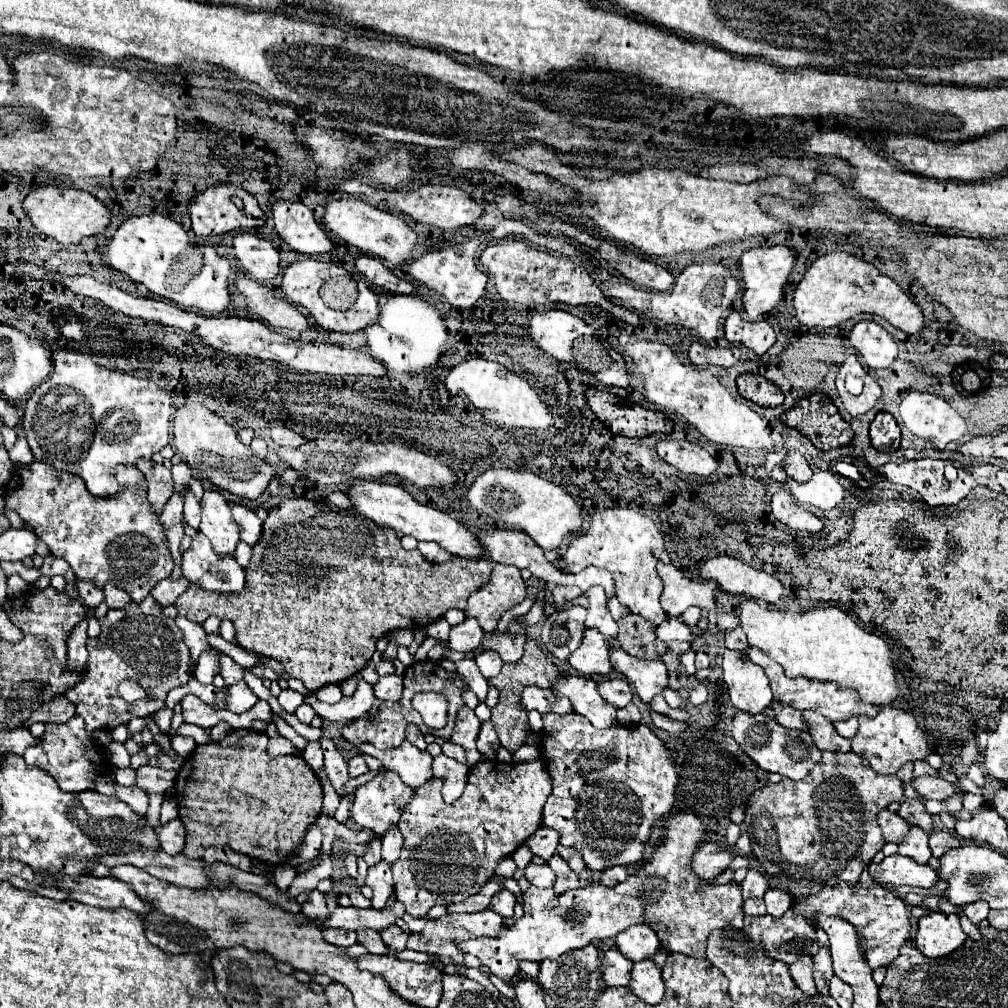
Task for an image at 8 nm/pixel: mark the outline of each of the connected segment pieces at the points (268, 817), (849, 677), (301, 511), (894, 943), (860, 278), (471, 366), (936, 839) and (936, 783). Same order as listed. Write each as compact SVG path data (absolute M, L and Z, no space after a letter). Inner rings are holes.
M231 730L223 740L209 740L207 744L197 746L185 758L175 780L175 792L179 818L187 828L187 844L183 850L187 858L203 860L203 852L209 846L225 844L253 860L261 860L269 866L279 866L287 864L295 850L303 844L309 826L313 826L321 814L321 782L301 756L269 756L267 744L269 736L265 732Z
M741 602L741 628L747 634L751 646L757 646L773 656L785 668L789 676L803 676L809 680L825 680L837 682L841 688L855 688L861 698L869 704L887 704L893 706L899 698L899 682L897 682L897 668L893 662L893 648L883 636L871 634L861 630L853 618L839 610L839 608L819 608L811 612L787 612L787 610L769 610L759 602Z
M285 498L279 506L271 508L265 522L263 522L263 532L259 542L253 546L253 556L249 566L245 568L245 588L241 592L205 592L199 590L195 586L189 586L187 592L183 592L177 602L177 614L185 616L187 620L195 622L195 624L203 624L209 616L217 616L217 618L225 618L231 620L235 624L235 632L237 632L237 644L249 652L255 652L259 656L267 656L267 658L275 658L281 660L285 672L291 678L297 678L305 684L305 688L309 692L317 692L321 686L327 684L341 684L343 680L351 678L353 674L361 672L367 662L371 660L373 652L375 652L375 644L381 636L399 630L399 628L407 628L407 630L415 630L419 628L427 628L431 622L443 618L443 614L449 608L465 608L467 598L477 592L481 586L485 586L485 582L489 582L489 574L493 570L493 564L485 558L479 560L469 560L469 558L459 558L457 562L447 562L447 564L433 564L429 562L425 556L421 556L419 550L403 550L401 542L397 538L397 534L393 530L385 530L381 526L377 526L375 522L369 522L369 518L361 518L361 514L357 514L355 510L343 510L343 508L335 508L323 502L315 502L315 500L307 500L307 498ZM281 562L285 562L285 566L289 566L289 570L277 570L277 566L281 566ZM281 574L285 574L285 578L293 578L293 582L281 582Z
M839 882L835 888L825 888L817 896L807 896L803 900L797 900L793 904L793 910L797 914L803 914L813 926L817 926L813 922L815 914L841 916L847 922L851 922L857 928L857 934L861 936L861 948L865 952L865 958L871 970L879 966L889 966L899 956L899 948L907 942L909 930L911 930L911 924L909 924L911 914L905 900L879 884L871 884L869 888L863 888L861 884L849 886L845 882Z
M829 252L817 258L805 272L805 278L795 286L793 304L797 318L805 326L831 328L863 312L879 314L907 334L919 334L925 326L923 310L899 288L897 282L881 274L871 262L847 252Z
M483 358L461 362L449 370L445 378L445 388L449 390L451 396L461 396L463 400L471 402L483 418L493 418L501 426L543 430L553 424L553 418L547 412L547 406L541 404L537 392L527 384L527 380L509 372L497 362L489 362Z
M941 830L941 832L933 832L933 834L931 834L929 846L931 846L933 856L935 856L935 858L941 858L947 850L951 850L951 848L959 848L961 842L959 842L959 838L957 838L953 832L945 832L945 830Z
M923 776L923 778L913 778L911 786L919 792L919 796L923 800L941 800L941 798L949 798L955 794L957 786L953 786L951 782L939 778L939 776Z

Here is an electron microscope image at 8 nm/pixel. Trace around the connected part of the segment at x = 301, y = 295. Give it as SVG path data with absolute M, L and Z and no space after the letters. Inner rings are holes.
M313 258L299 260L287 266L281 290L291 302L295 302L301 308L307 308L311 316L325 318L329 308L321 302L319 288L329 276L331 276L331 264Z

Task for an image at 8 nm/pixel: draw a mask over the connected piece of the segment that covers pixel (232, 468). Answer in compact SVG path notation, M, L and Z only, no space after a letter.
M185 404L175 412L173 440L177 454L193 468L195 478L209 480L213 486L219 486L235 496L255 500L263 494L273 478L275 470L263 460L255 458L251 450L239 442L233 426L225 418L213 414L211 410L203 410L201 406Z

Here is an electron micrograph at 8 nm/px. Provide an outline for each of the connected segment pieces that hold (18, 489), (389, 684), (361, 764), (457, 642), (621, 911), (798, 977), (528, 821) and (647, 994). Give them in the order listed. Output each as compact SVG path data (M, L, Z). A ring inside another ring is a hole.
M35 460L17 468L3 488L5 508L13 508L25 522L33 524L49 552L67 560L77 578L93 580L99 588L113 582L139 604L159 580L169 578L175 562L161 514L147 500L149 484L143 472L133 466L117 466L115 476L121 492L111 498L95 498L83 478Z
M397 674L383 676L373 686L373 690L375 690L375 698L379 700L397 700L401 698L401 692L403 692L403 678Z
M353 756L349 762L347 762L347 766L349 766L349 776L351 778L357 778L357 776L361 776L361 774L365 774L369 768L367 768L367 764L365 764L365 760L361 758L361 756Z
M467 618L465 622L451 628L449 648L459 650L463 654L469 654L481 644L481 640L483 640L483 630L481 630L479 622L473 618Z
M671 814L667 822L671 824L671 830L665 832L661 846L653 852L649 864L615 888L595 884L567 890L559 896L553 894L551 888L527 890L525 914L519 920L503 926L501 934L495 938L463 940L457 942L457 948L463 954L477 956L481 964L489 966L489 970L505 984L511 982L521 960L557 960L561 954L583 948L597 938L605 940L617 936L631 924L649 924L657 932L661 948L667 952L705 958L705 942L711 930L725 924L735 928L743 924L741 888L735 882L705 888L705 880L693 878L693 874L689 874L689 862L693 850L703 844L705 826L693 814ZM625 900L633 900L633 904L625 904Z
M805 954L799 962L795 962L793 966L789 966L791 978L797 982L797 986L807 994L807 996L817 996L819 990L813 982L813 958L809 954Z
M541 758L519 764L505 764L497 760L477 762L477 766L469 770L465 792L453 804L443 802L439 778L431 778L431 782L425 782L421 788L417 788L413 800L409 802L409 806L405 806L399 820L405 842L401 848L401 856L393 864L397 900L405 904L405 910L411 916L425 916L427 910L435 904L457 904L477 894L479 888L493 876L499 860L513 854L517 846L521 846L531 834L537 832L543 820L543 806L549 794L551 778Z
M641 960L633 966L627 988L645 1004L659 1004L665 994L661 970L653 960Z

